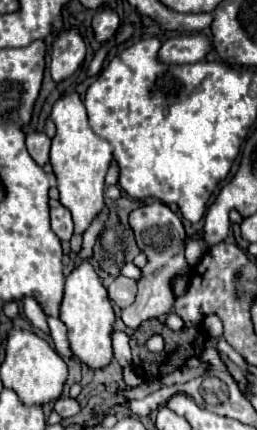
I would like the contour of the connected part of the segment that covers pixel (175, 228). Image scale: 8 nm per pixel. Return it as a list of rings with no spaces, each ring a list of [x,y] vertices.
[[[151,202],[151,204],[145,204],[141,208],[135,208],[129,214],[129,226],[135,234],[139,250],[145,252],[149,258],[149,262],[145,264],[143,274],[137,282],[139,284],[137,300],[131,306],[127,306],[125,310],[121,310],[123,322],[129,328],[137,328],[147,318],[159,318],[159,316],[169,314],[175,298],[173,298],[171,286],[167,286],[167,284],[175,274],[179,274],[187,268],[185,256],[183,256],[187,236],[185,236],[185,230],[183,230],[179,216],[169,206],[165,206],[163,202]]]

